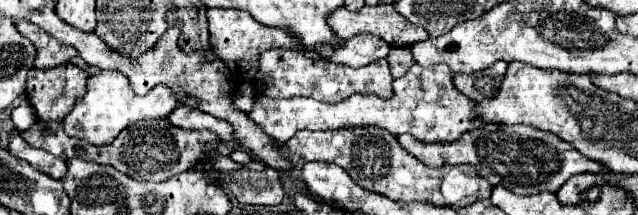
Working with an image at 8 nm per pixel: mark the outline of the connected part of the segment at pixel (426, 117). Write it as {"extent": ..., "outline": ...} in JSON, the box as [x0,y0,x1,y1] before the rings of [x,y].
{"extent":[248,63,482,143],"outline":[[[414,63],[402,77],[392,81],[394,95],[390,99],[370,97],[370,95],[352,95],[340,103],[322,103],[312,97],[290,97],[290,99],[272,99],[258,97],[254,101],[248,117],[262,127],[274,141],[288,141],[296,131],[332,131],[340,127],[380,127],[392,135],[410,133],[424,143],[450,143],[456,141],[462,133],[478,129],[482,121],[476,115],[474,101],[462,95],[452,83],[452,71],[444,65],[422,67]]]}

